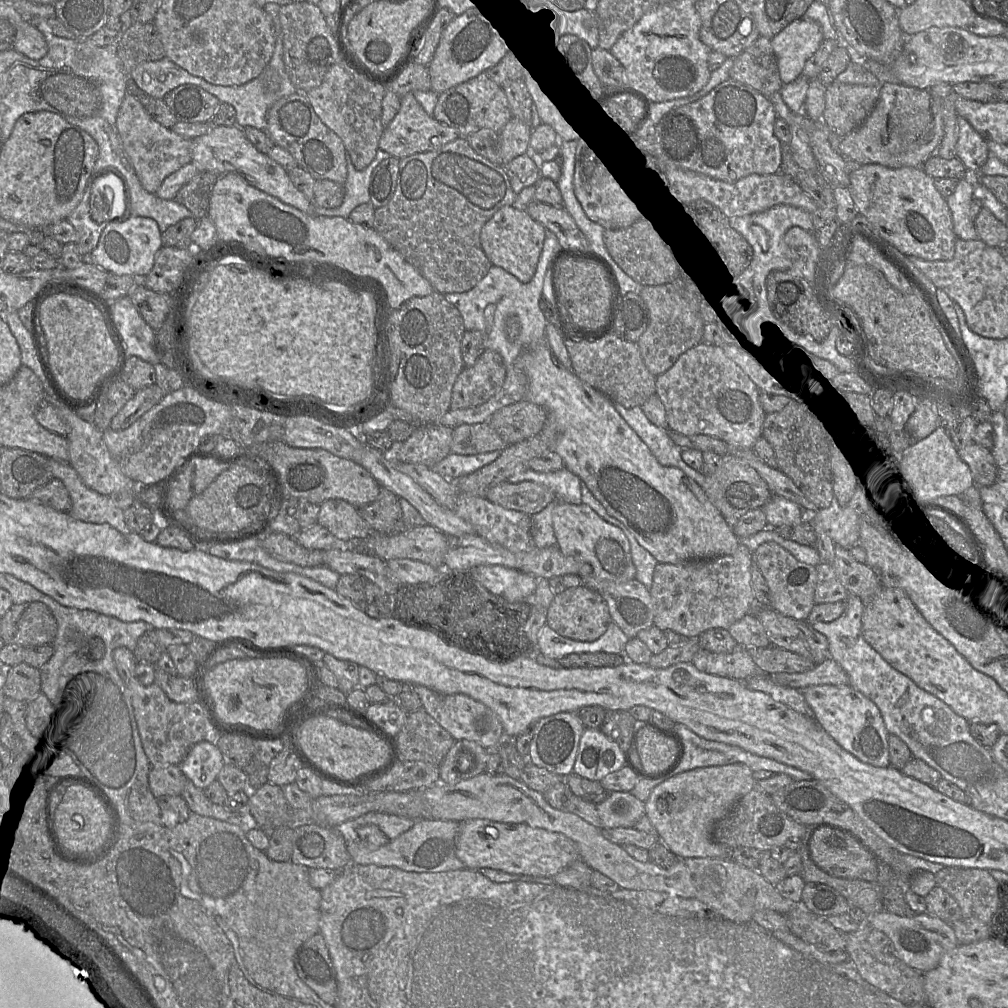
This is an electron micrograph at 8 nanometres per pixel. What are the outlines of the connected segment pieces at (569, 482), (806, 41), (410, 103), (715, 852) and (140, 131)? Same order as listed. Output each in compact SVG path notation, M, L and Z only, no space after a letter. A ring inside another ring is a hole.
M566 468L553 472L536 472L526 469L507 479L507 482L516 484L531 481L548 487L556 496L557 501L569 504L581 504L581 479Z
M804 18L795 20L771 39L783 84L791 83L802 76L806 61L823 41L820 26Z
M408 93L401 97L400 110L384 128L378 146L392 157L403 159L417 153L439 150L459 137L461 136L457 129L442 124L429 116L412 93Z
M743 763L700 767L657 785L645 802L645 812L660 841L679 858L730 858L733 849L717 843L712 831L715 824L755 787L753 772Z
M132 94L125 95L118 111L116 126L142 186L150 193L156 193L167 176L193 160L193 139L180 136L156 122Z

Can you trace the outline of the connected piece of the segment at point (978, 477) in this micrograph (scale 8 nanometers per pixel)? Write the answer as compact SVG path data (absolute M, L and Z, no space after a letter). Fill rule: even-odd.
M974 442L957 449L960 458L969 466L976 486L991 486L995 483L997 465L991 450Z

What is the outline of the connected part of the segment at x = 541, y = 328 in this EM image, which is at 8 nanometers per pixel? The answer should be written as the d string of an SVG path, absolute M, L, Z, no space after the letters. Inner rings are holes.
M546 228L543 249L532 280L523 283L501 267L492 265L486 276L471 290L461 293L442 294L460 312L466 330L479 331L484 339L485 349L497 352L506 369L510 369L518 356L535 345L546 344L547 320L541 310L540 300L544 277L548 268L552 268L556 254L562 250L556 235ZM516 316L520 321L520 333L517 338L506 335L506 319Z

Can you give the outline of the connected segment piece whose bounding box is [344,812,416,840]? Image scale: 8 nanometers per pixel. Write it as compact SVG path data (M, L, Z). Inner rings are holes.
M369 812L356 819L348 821L344 825L347 832L355 832L359 827L365 825L376 825L389 838L394 840L415 825L416 820L403 818L381 812Z

